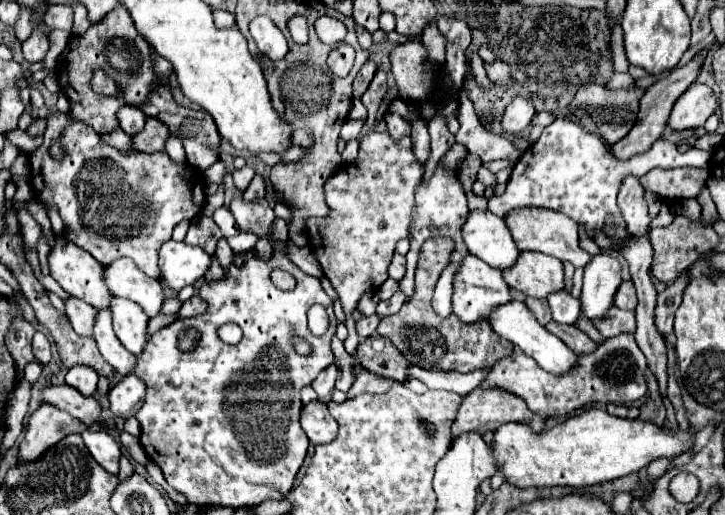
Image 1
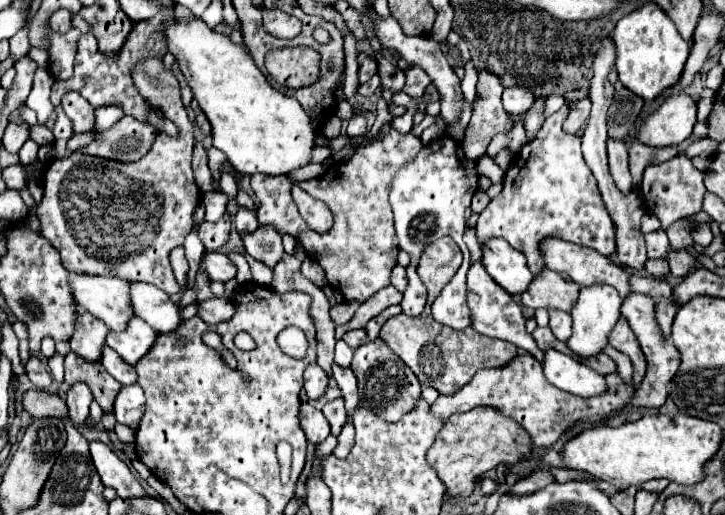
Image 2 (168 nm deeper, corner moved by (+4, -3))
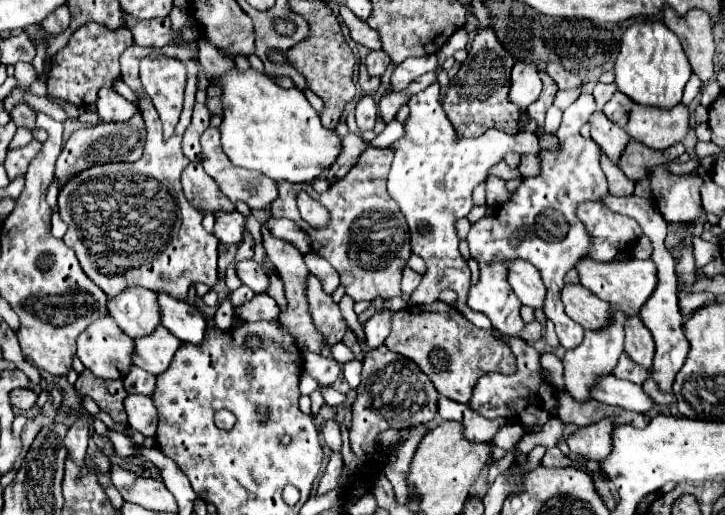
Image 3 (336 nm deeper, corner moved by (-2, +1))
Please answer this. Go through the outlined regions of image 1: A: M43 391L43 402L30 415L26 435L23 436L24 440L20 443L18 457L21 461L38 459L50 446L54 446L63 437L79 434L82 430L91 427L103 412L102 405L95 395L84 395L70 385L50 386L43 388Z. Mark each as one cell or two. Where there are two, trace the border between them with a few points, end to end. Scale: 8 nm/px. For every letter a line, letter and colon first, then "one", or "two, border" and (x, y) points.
A: two, border (42, 402), (50, 402), (56, 407), (69, 412), (87, 427)

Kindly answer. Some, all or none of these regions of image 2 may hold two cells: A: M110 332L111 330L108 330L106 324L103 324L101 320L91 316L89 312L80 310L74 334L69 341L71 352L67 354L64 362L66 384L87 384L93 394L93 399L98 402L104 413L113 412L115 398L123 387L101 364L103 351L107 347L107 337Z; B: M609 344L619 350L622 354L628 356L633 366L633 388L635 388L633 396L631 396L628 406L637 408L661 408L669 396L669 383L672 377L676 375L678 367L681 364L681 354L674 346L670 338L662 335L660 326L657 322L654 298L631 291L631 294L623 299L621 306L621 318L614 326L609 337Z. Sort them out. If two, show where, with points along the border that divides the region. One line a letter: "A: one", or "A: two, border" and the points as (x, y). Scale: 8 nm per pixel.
A: two, border (71, 351), (87, 362), (100, 363)
B: two, border (621, 317), (627, 321), (646, 360), (645, 373), (635, 389)

